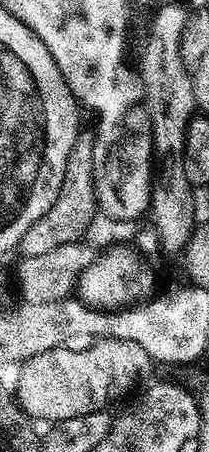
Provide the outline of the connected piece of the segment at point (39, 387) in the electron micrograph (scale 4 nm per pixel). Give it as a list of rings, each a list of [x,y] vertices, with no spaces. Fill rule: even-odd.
[[[98,338],[87,348],[61,346],[38,352],[21,362],[16,400],[31,420],[45,423],[75,418],[103,410],[109,397],[114,399],[146,378],[154,362],[140,343],[132,340]]]

